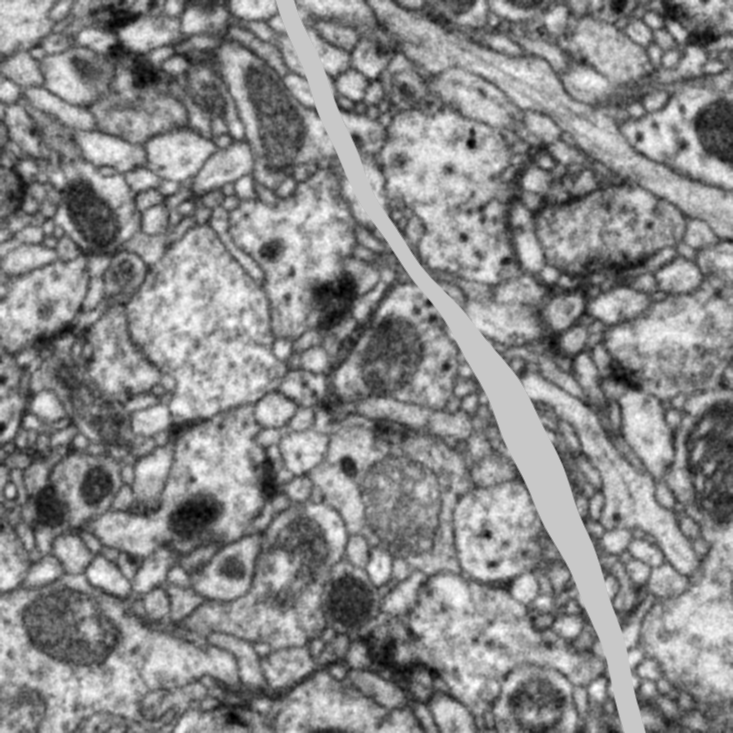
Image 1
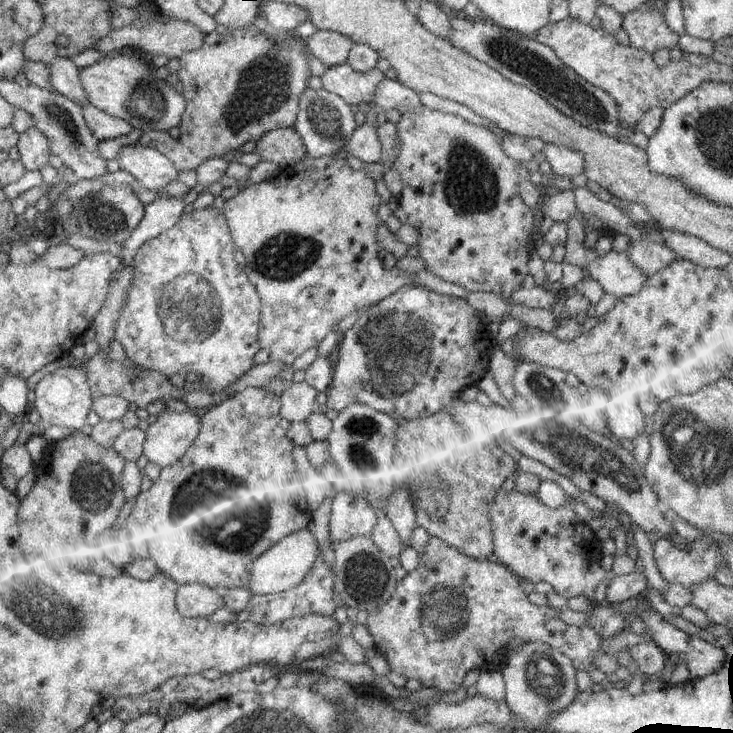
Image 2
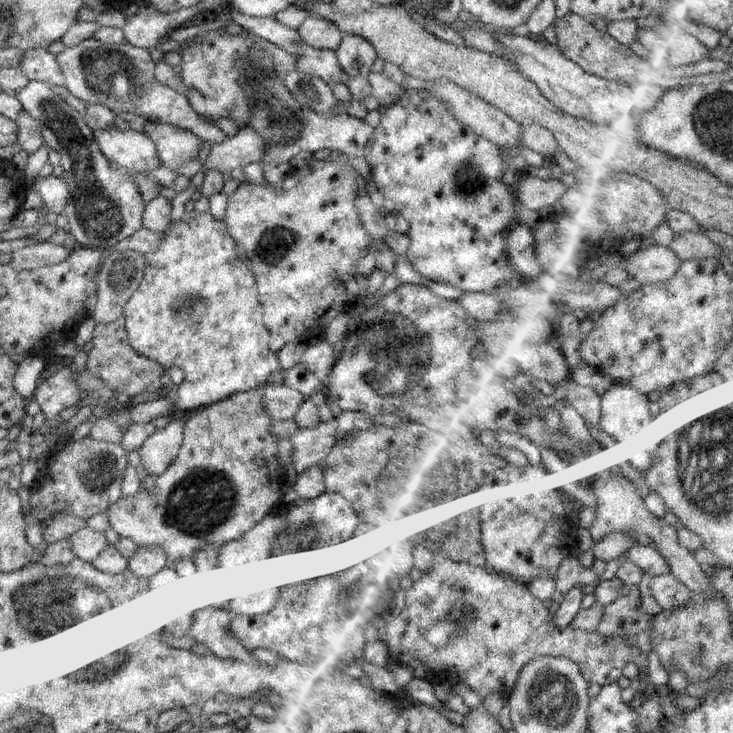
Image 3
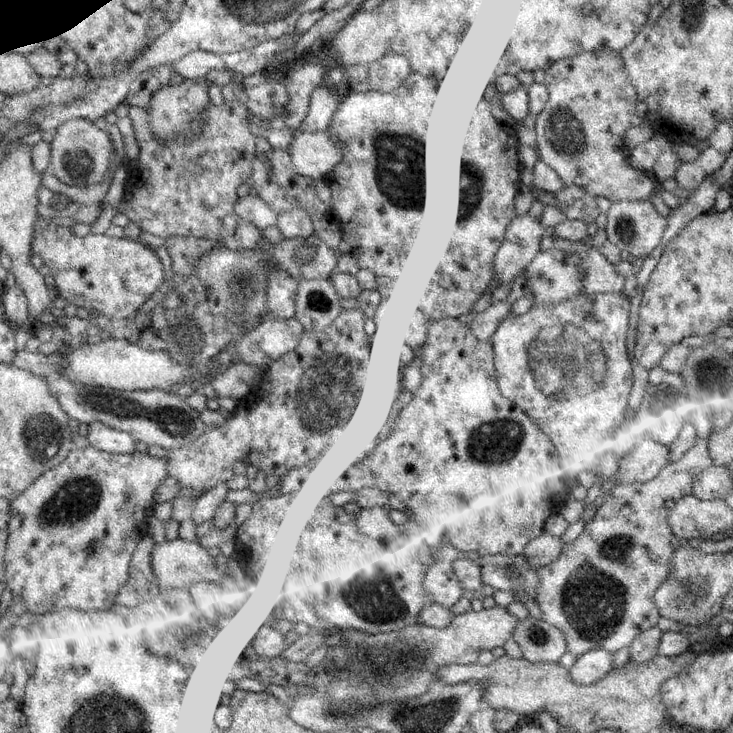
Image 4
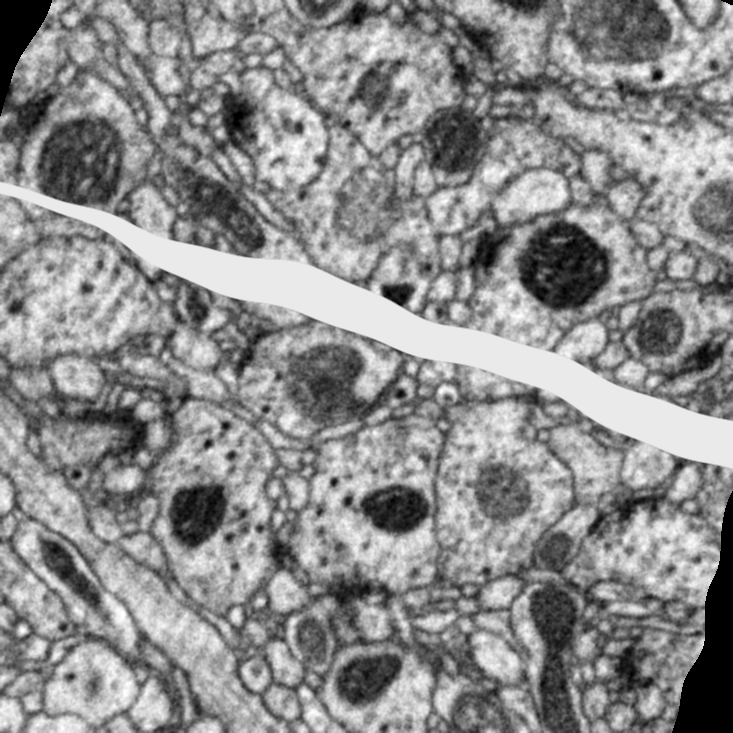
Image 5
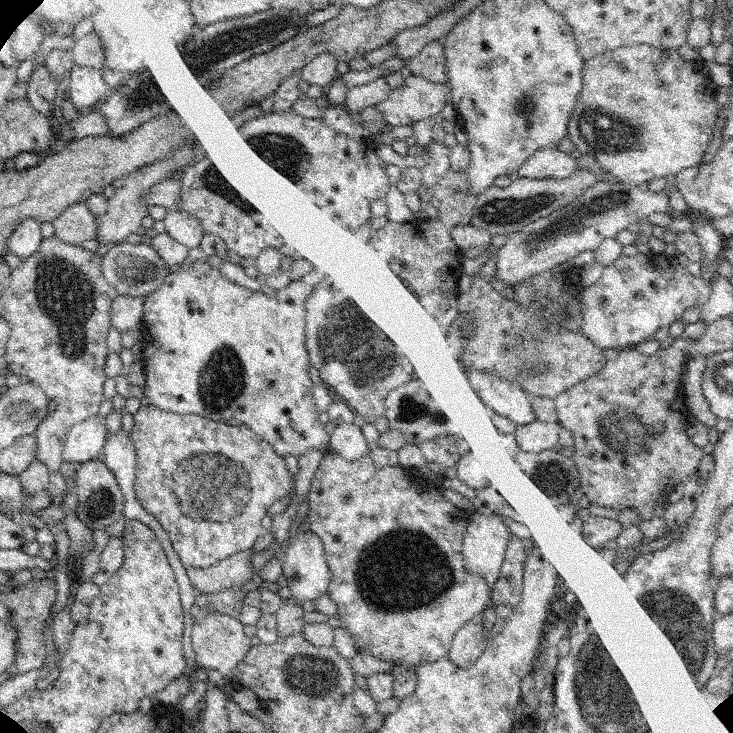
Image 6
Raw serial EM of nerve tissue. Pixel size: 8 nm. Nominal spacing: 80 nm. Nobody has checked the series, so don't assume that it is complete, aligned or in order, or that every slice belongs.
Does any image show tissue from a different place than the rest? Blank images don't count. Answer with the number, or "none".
none

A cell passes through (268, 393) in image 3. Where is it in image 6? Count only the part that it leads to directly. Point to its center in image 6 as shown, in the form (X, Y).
(348, 440)

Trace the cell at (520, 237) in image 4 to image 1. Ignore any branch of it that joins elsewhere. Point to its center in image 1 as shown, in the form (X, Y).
(152, 472)

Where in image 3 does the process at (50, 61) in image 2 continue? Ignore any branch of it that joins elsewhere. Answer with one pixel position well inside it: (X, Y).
(44, 12)

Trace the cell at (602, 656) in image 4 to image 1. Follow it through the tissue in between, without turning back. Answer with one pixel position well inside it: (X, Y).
(250, 0)

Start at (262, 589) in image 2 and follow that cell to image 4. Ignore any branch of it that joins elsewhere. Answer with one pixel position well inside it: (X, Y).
(314, 155)

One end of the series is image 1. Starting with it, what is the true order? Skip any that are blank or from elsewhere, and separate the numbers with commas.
1, 3, 5, 2, 6, 4

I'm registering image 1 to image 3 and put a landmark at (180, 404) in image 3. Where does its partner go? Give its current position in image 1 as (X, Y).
(176, 414)

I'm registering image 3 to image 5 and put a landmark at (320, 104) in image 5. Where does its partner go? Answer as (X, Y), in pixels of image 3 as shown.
(508, 580)

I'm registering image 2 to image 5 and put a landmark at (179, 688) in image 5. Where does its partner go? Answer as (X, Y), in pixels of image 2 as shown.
(427, 18)

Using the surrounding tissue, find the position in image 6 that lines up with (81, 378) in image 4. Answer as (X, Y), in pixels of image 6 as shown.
(601, 199)

